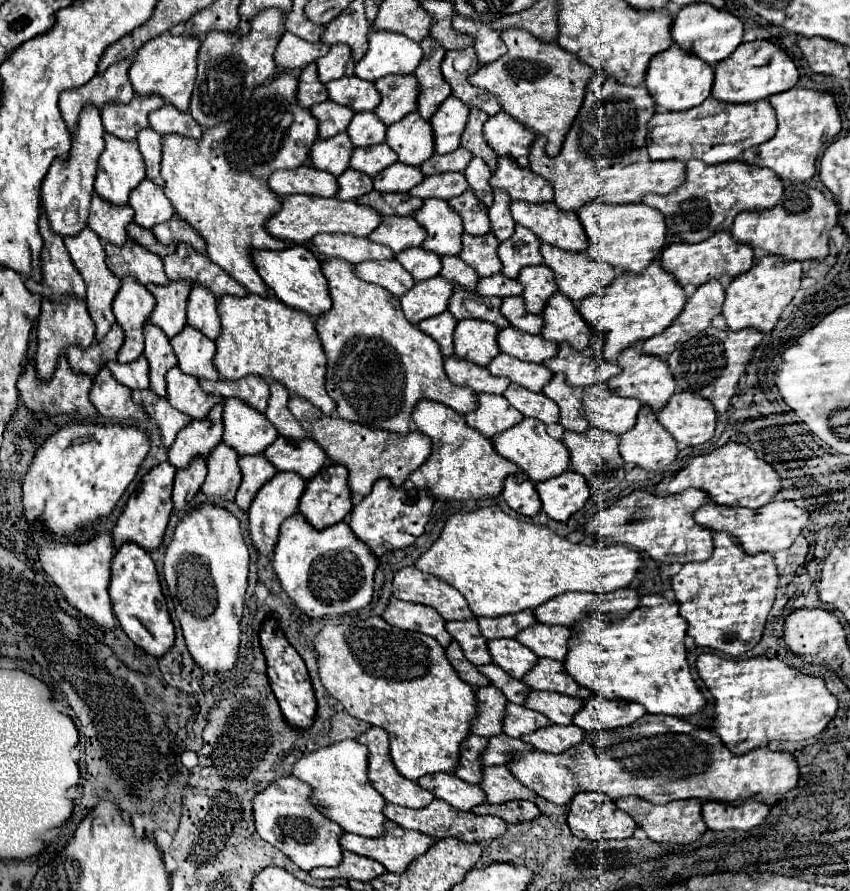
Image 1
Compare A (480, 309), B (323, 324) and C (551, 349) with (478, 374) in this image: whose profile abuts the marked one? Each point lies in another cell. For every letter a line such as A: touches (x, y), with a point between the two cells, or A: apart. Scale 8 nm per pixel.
A: apart
B: touches (454, 382)
C: apart

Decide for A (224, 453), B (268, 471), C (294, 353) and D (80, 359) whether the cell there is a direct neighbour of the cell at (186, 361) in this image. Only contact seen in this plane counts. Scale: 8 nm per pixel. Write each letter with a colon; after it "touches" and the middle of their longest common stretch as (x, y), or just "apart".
A: apart
B: apart
C: touches (213, 360)
D: apart

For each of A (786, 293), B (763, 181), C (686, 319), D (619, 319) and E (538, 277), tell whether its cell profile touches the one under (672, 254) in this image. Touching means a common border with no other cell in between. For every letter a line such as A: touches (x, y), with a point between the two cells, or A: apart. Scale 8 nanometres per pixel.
A: touches (746, 271)
B: touches (706, 239)
C: touches (708, 280)
D: touches (669, 272)
E: apart

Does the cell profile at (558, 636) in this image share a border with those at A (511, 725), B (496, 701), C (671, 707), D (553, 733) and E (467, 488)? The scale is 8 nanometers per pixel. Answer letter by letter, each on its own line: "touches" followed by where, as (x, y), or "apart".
A: apart
B: apart
C: touches (567, 644)
D: apart
E: apart

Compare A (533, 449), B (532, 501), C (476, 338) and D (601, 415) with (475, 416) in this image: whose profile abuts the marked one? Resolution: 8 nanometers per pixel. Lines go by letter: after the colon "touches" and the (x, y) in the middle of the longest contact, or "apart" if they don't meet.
A: touches (507, 428)
B: apart
C: apart
D: apart

